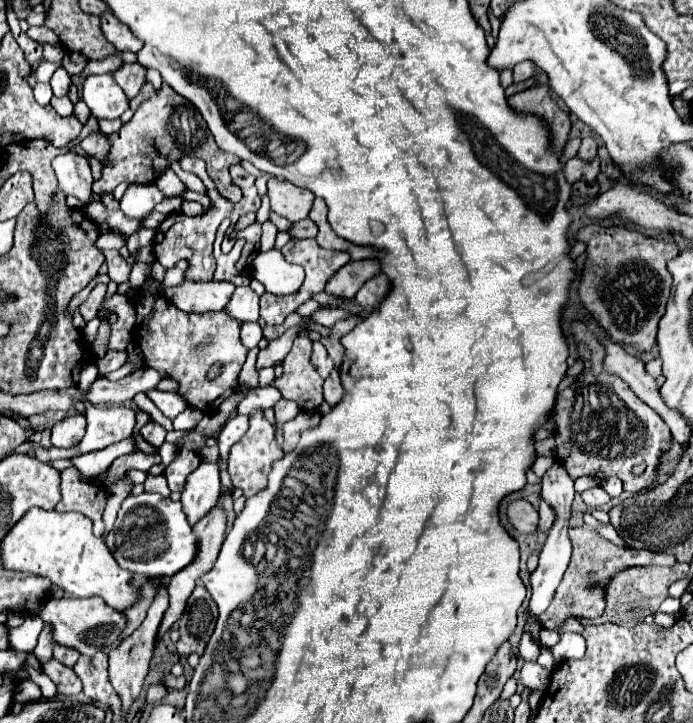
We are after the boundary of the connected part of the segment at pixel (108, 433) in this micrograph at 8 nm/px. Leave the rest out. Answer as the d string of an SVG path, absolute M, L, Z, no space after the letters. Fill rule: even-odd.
M88 401L83 402L86 407L85 418L87 418L87 434L85 438L73 446L73 448L59 449L51 447L50 449L44 449L39 444L29 441L24 442L19 446L15 452L11 454L27 452L30 448L34 449L36 458L42 462L49 463L52 460L57 459L71 459L77 454L85 454L85 452L93 452L93 450L101 450L101 448L107 448L111 444L117 444L125 438L129 438L133 434L133 426L135 426L135 408L131 406L93 406Z

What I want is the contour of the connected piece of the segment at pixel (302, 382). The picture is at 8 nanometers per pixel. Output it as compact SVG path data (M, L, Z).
M309 338L295 340L285 360L285 374L273 380L283 398L295 400L301 410L313 410L323 402L323 378L311 362L311 350L313 342Z

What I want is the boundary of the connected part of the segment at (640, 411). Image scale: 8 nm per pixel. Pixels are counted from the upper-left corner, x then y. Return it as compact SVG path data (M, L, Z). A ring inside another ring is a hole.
M581 322L571 324L571 334L573 334L575 342L583 342L583 346L589 350L591 358L589 358L587 366L583 368L581 378L557 396L557 406L555 406L557 428L553 434L555 444L557 444L555 458L561 460L561 464L565 464L565 470L569 472L569 476L573 480L577 480L579 476L593 476L599 480L609 478L609 476L617 476L619 480L623 480L623 486L627 492L639 492L641 488L645 488L653 482L659 454L671 448L669 426L621 378L609 376L603 372L603 346L589 334L589 330ZM637 464L645 464L645 472L639 476L635 476L631 472L631 468Z

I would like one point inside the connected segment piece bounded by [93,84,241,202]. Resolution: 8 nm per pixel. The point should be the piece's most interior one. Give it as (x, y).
(165, 127)

